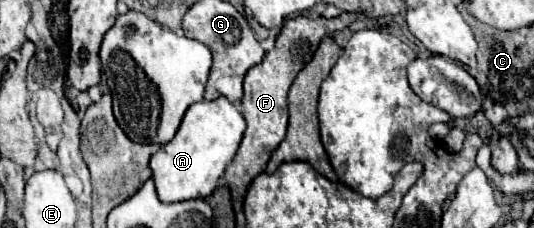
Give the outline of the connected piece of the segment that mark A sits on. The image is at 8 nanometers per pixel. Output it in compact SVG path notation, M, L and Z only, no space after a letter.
M227 97L193 103L187 109L177 135L151 157L151 171L159 199L163 203L175 203L209 197L225 167L233 161L245 127L245 117L231 101L227 101Z

